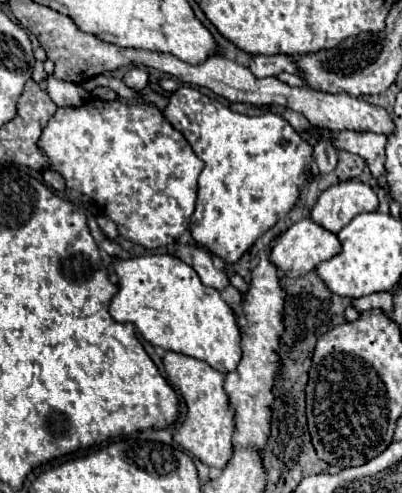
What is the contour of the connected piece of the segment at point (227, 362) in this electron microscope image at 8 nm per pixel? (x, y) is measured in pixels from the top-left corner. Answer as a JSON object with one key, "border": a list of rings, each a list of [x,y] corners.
{"border":[[[142,255],[132,259],[112,257],[112,267],[118,275],[118,293],[110,303],[114,321],[134,323],[148,343],[206,361],[220,373],[238,367],[242,349],[234,311],[220,297],[218,289],[202,285],[190,265],[174,255]]]}

